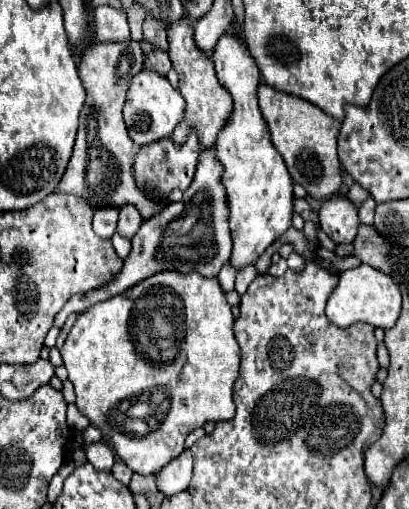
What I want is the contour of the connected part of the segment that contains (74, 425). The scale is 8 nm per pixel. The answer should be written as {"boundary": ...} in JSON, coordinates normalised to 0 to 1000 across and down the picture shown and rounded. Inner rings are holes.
{"boundary":[[[164,800],[161,825],[166,839],[183,847],[200,847],[220,833],[188,800]]]}

